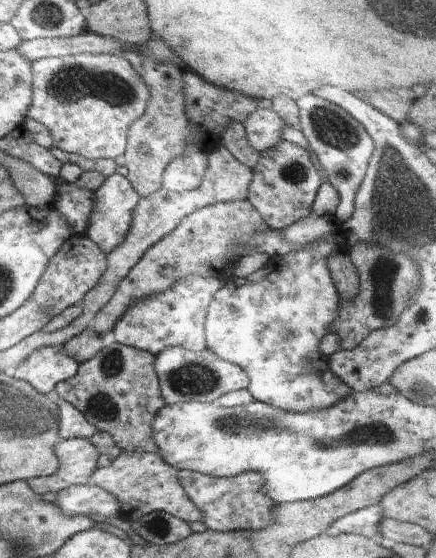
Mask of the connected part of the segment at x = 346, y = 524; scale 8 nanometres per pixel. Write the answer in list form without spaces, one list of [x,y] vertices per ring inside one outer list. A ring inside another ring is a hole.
[[[373,506],[373,508],[361,510],[361,512],[353,512],[353,514],[347,514],[347,516],[339,518],[323,534],[337,536],[337,534],[345,534],[345,532],[355,532],[355,534],[371,538],[371,536],[379,534],[377,526],[379,526],[381,518],[383,518],[381,506]]]

